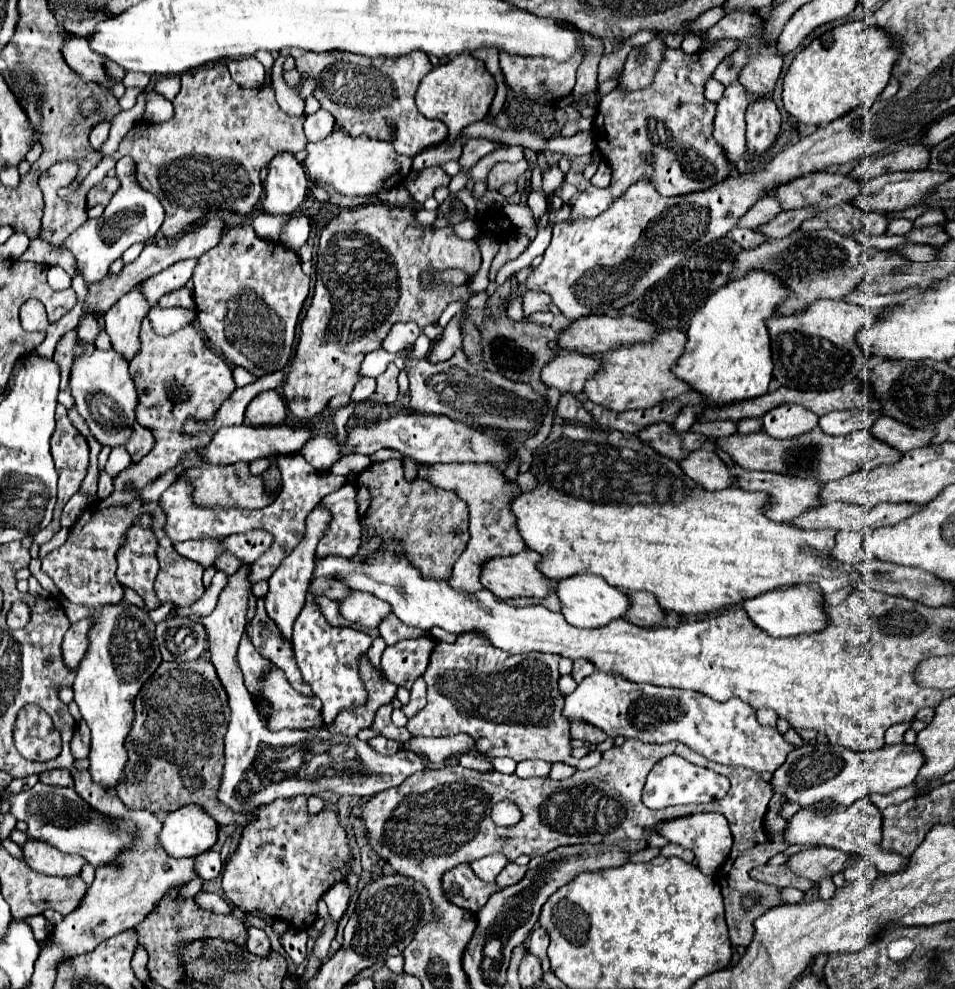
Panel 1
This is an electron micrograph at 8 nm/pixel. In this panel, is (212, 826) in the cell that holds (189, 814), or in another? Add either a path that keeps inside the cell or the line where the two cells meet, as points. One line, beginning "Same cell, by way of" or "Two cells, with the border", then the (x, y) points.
Same cell, by way of (201, 817)

